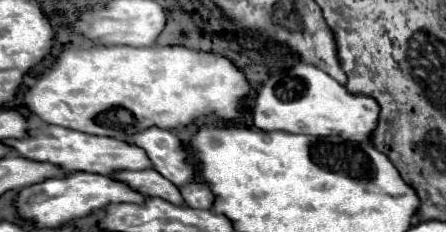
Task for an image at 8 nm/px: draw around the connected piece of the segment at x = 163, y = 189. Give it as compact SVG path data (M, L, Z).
M145 169L145 171L125 171L125 173L115 173L111 175L113 179L129 183L129 187L137 189L145 197L161 197L173 205L185 205L179 187L173 185L169 179L165 179L161 173L155 169Z

